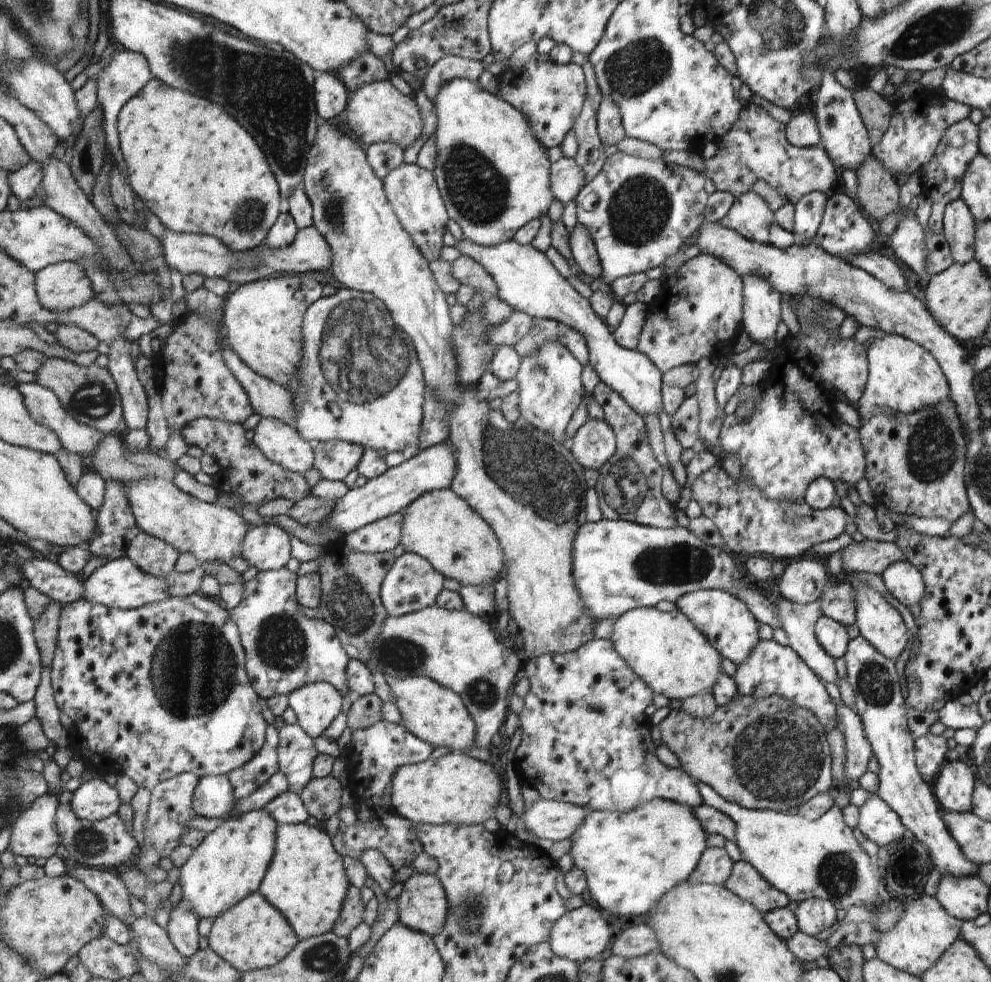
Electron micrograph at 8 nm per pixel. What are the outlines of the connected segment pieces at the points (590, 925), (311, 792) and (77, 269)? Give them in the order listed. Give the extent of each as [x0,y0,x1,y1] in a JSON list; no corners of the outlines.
[[548,905,608,964],[300,775,344,821],[37,261,97,312]]

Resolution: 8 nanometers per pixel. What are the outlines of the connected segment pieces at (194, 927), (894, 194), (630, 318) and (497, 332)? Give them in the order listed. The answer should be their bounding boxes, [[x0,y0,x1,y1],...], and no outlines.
[[166,898,200,959],[856,155,900,221],[612,301,649,350],[488,310,534,348]]

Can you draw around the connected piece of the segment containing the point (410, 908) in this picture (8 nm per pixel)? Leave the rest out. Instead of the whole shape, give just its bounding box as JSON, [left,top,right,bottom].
[397,873,448,937]

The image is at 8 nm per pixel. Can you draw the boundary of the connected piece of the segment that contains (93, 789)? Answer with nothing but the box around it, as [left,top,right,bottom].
[72,778,122,822]

